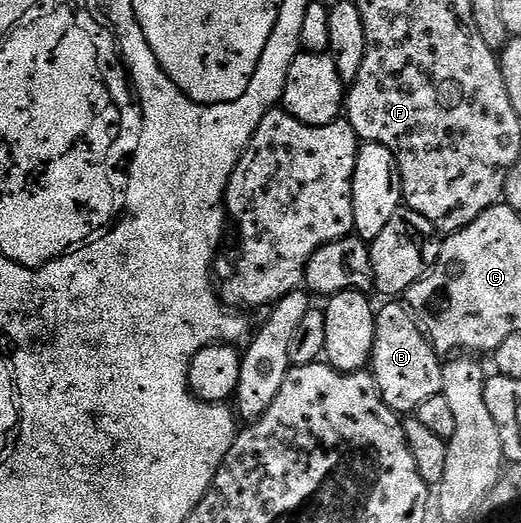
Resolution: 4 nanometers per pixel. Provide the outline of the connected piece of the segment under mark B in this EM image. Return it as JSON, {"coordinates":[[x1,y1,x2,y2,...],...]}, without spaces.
{"coordinates":[[387,302,375,313,375,341,369,371,381,390,381,398,394,412,418,413,421,402,443,394,444,361,436,352,419,321,403,302]]}

